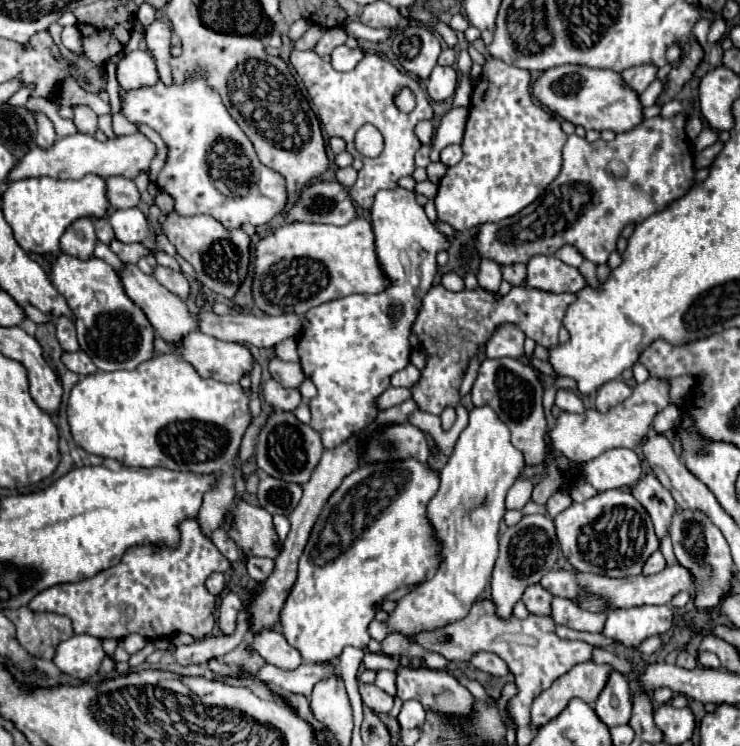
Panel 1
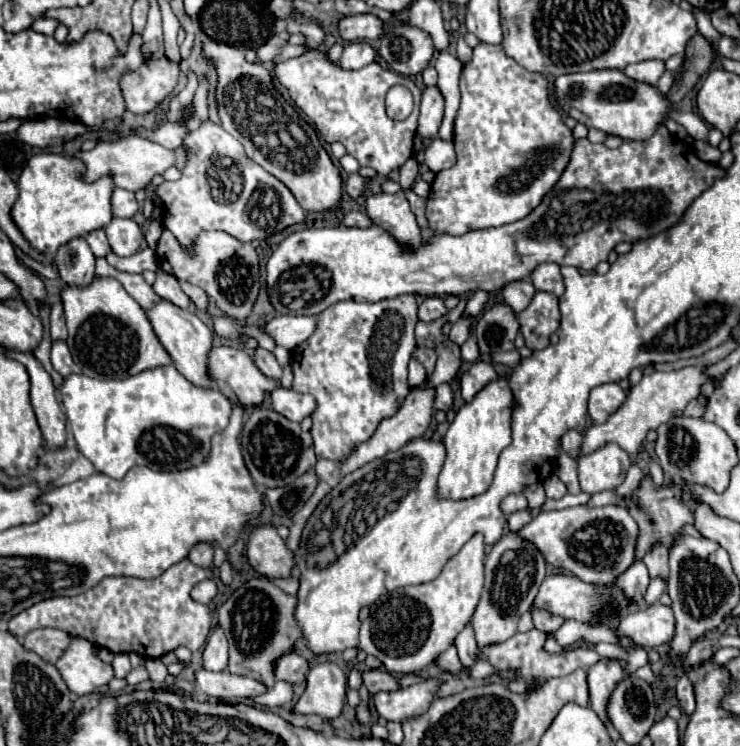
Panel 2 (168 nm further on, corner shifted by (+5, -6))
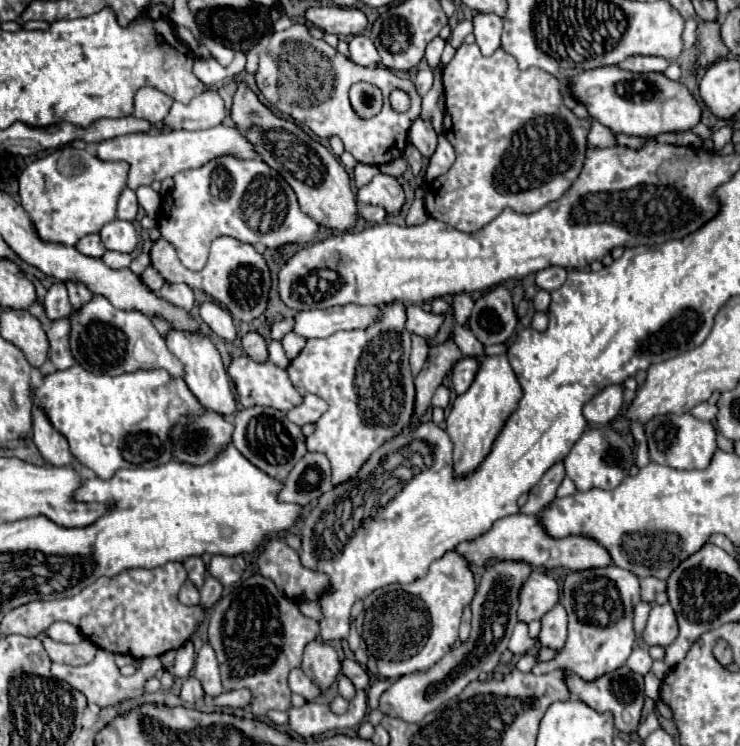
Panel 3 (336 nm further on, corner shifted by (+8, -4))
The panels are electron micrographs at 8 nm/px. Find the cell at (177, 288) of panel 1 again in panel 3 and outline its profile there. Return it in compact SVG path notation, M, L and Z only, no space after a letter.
M166 282L158 290L158 296L162 296L164 300L168 300L174 306L180 306L184 310L192 310L192 306L194 306L194 292L188 284L170 284L170 282Z

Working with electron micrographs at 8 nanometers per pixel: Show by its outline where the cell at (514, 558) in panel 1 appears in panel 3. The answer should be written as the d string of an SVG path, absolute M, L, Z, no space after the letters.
M490 562L484 570L482 582L476 590L476 596L472 600L472 632L470 638L466 642L456 642L456 646L438 662L434 664L430 670L426 672L416 672L416 674L408 674L408 676L400 676L398 680L394 680L390 684L390 688L380 696L380 712L386 716L394 716L400 718L404 722L418 722L422 720L426 714L434 712L436 708L440 708L444 702L456 698L470 682L478 680L480 672L488 672L492 674L502 658L502 652L508 648L508 640L512 636L512 630L516 626L516 610L518 610L518 592L522 582L528 578L530 574L530 566L524 562Z

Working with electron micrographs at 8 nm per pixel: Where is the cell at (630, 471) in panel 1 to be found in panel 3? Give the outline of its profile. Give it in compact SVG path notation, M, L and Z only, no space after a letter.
M600 426L600 428L586 430L580 436L580 440L572 446L568 456L564 458L566 476L576 484L576 488L580 492L586 492L590 488L602 488L602 490L616 488L628 476L628 470L630 470L632 464L634 464L632 448L622 438L622 434L616 432L610 426Z

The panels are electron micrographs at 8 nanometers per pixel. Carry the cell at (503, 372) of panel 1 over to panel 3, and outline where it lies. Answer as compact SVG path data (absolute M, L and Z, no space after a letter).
M462 358L460 362L456 362L456 366L452 368L452 388L456 394L464 394L478 370L478 362L476 358Z

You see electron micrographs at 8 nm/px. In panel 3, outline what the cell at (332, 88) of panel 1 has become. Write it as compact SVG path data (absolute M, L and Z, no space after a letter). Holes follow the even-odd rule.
M294 24L270 38L268 48L260 54L256 84L268 104L276 106L278 112L288 114L300 124L306 124L320 138L340 136L346 152L350 152L358 162L372 166L386 164L404 154L406 132L420 114L420 96L410 80L398 78L384 66L364 68L354 64L324 40L312 38L308 26L304 24ZM360 80L378 86L386 94L386 118L370 118L362 122L354 112L350 112L352 108L348 102L348 90ZM394 88L402 88L410 96L410 108L406 112L396 112L390 106L388 96Z

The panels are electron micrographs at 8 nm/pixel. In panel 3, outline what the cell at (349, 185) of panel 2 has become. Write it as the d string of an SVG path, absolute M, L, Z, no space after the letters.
M358 164L354 170L354 184L360 188L364 184L368 184L374 176L378 174L376 166L368 166L368 164Z

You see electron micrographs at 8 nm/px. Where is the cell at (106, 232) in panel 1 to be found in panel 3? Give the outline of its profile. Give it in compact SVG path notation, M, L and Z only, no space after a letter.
M100 234L84 236L84 238L76 244L76 250L82 252L82 254L86 254L86 256L94 256L94 258L100 258L100 256L106 252L106 248L104 248L104 244L102 244L102 240L100 240Z

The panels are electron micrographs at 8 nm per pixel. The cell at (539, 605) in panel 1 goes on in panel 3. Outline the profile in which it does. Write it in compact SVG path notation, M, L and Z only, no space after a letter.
M556 604L544 618L542 618L542 630L540 630L540 644L546 648L552 648L556 652L560 652L566 644L566 636L568 636L568 618L566 618L566 610Z

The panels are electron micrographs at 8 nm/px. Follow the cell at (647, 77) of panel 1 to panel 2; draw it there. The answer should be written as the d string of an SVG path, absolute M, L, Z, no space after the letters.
M649 60L649 62L637 62L633 66L625 68L625 74L637 82L645 82L645 84L655 84L659 80L659 76L665 72L665 66L661 60Z

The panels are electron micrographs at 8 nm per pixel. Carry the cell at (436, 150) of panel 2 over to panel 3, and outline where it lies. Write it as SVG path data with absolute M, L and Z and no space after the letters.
M440 136L438 148L436 148L434 156L432 156L432 158L430 158L430 162L428 162L428 170L426 170L426 182L432 182L434 178L438 178L438 176L446 174L446 172L452 168L454 160L456 160L454 148L450 146L450 142L448 142L444 136Z

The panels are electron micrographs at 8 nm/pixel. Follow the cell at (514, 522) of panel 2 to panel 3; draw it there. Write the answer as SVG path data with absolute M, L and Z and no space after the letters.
M562 462L554 464L544 476L542 480L530 490L530 498L526 502L526 506L520 508L522 514L540 514L544 506L548 506L554 498L556 498L556 488L560 486L564 478L564 468L562 468Z

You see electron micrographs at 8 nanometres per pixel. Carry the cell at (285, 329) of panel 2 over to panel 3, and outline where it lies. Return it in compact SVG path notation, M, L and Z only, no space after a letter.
M334 306L326 310L308 310L296 314L294 332L304 338L326 338L338 330L356 330L376 324L382 314L382 306Z

